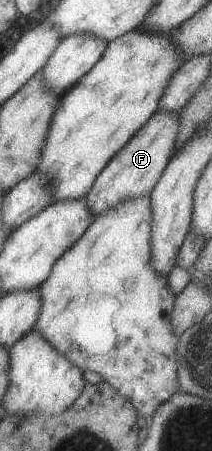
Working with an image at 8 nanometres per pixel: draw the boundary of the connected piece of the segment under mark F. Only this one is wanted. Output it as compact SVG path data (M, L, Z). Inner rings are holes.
M158 110L143 127L125 144L98 173L93 187L87 195L94 219L127 198L150 195L169 160L176 152L177 138L180 137L180 115L169 110Z

